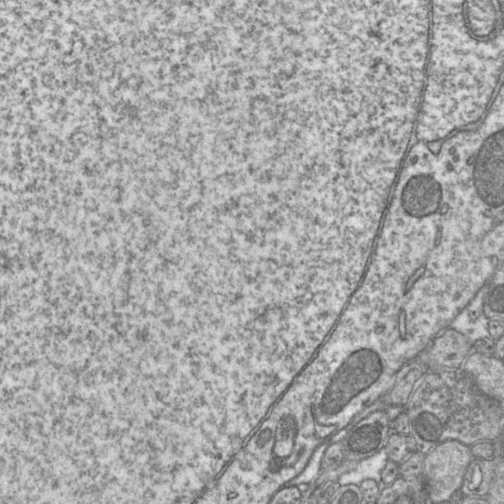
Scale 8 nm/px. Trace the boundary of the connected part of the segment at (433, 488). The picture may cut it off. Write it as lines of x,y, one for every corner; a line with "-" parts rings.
457,440
442,442
428,454
424,460
422,478
425,484
428,503
449,501
452,494
461,489
465,472
473,459
471,448

